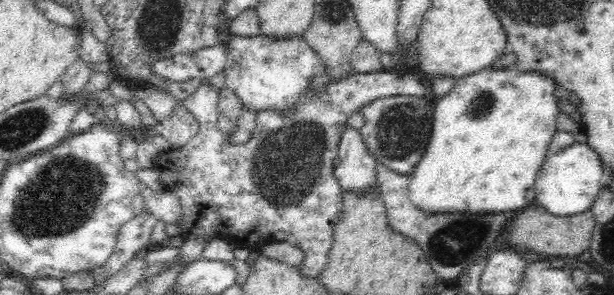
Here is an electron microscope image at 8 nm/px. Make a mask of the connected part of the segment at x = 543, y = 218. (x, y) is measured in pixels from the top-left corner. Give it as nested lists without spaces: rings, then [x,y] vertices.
[[[533,202],[516,216],[510,230],[510,246],[518,250],[532,250],[545,257],[576,256],[589,248],[594,225],[594,213],[590,209],[571,216],[556,216]]]

